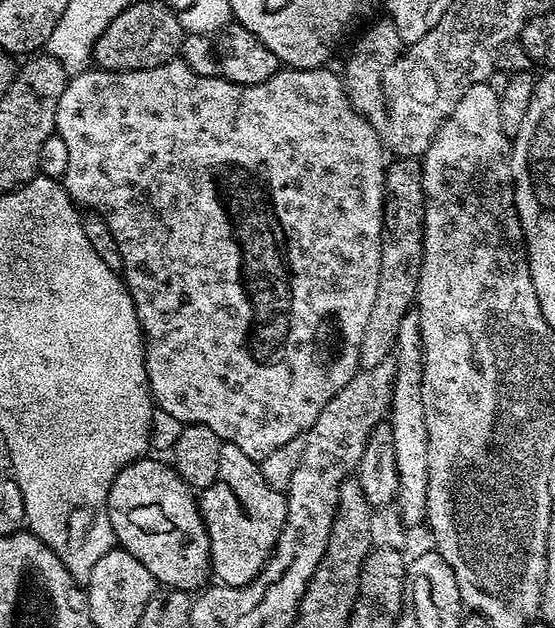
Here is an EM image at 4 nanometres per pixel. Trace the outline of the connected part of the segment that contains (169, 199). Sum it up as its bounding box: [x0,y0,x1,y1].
[55,61,385,587]

